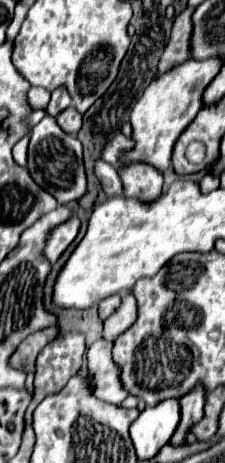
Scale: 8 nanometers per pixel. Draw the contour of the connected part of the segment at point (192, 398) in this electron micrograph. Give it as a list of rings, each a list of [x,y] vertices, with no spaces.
[[[195,385],[185,397],[179,399],[179,403],[181,403],[181,423],[179,423],[177,431],[171,437],[173,445],[179,445],[181,441],[185,441],[189,425],[193,425],[193,421],[201,419],[203,405],[205,405],[205,387]]]

